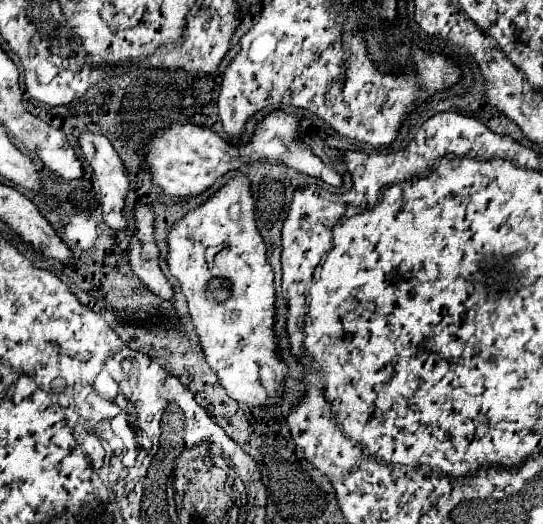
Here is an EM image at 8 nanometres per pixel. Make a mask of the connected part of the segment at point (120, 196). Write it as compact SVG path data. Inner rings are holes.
M84 131L82 139L80 139L80 147L82 147L82 153L88 161L88 165L94 169L92 171L92 177L98 181L100 185L100 195L102 195L102 215L104 215L104 221L108 227L112 227L114 231L124 231L128 227L128 221L124 217L124 201L126 201L126 195L130 191L130 179L128 179L128 173L126 173L126 167L124 163L120 161L118 153L114 151L114 147L110 145L110 141L104 137L104 135L96 135L96 133L90 133L90 131Z

